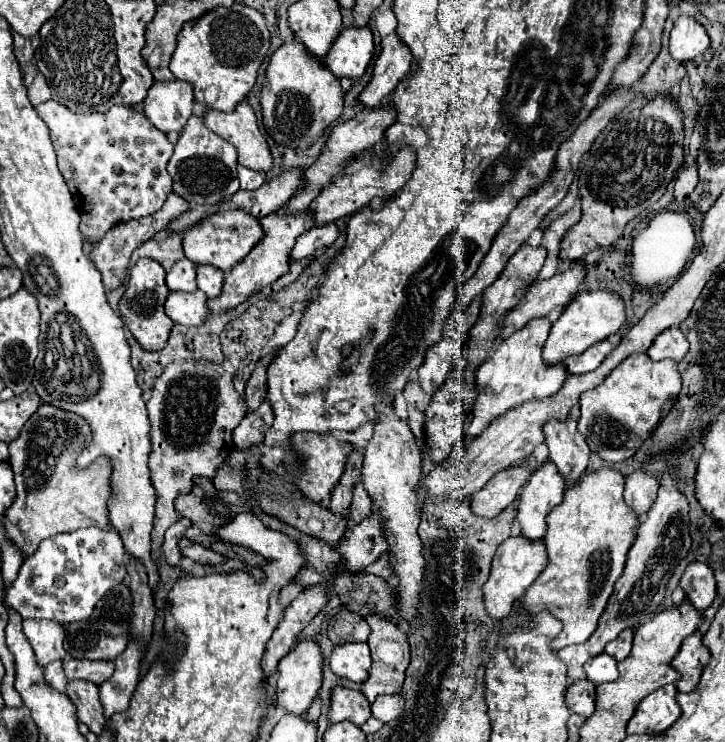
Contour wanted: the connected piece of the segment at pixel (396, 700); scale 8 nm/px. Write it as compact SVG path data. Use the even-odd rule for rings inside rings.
M383 695L383 697L377 697L377 701L371 705L371 711L373 711L373 717L387 723L397 719L403 713L403 705L405 705L403 695Z

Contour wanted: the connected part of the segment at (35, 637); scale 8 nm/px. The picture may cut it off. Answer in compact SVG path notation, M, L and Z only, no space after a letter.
M23 621L23 631L35 651L37 663L47 665L65 657L63 637L65 629L55 621Z

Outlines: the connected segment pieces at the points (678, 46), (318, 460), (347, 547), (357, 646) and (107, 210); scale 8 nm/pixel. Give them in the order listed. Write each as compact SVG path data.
M681 15L671 29L671 41L669 41L671 57L679 63L687 63L693 61L697 55L701 55L707 47L709 47L709 35L703 29L703 25L697 23L693 17Z
M295 433L293 435L293 451L295 453L303 453L303 473L299 471L299 475L295 477L297 487L303 491L303 495L307 495L311 501L321 503L323 499L331 497L331 489L335 489L335 485L339 483L347 459L353 453L353 445L347 441L339 441L333 435L317 435L317 433Z
M371 515L369 517L371 523L367 525L367 519L361 521L359 525L355 525L353 529L349 527L343 535L343 539L335 545L335 551L343 557L343 573L347 575L353 575L353 573L363 573L363 569L371 563L375 563L379 559L381 553L385 553L387 549L387 541L383 539L381 535L381 519L377 515Z
M345 643L333 649L329 657L331 671L357 685L367 681L371 669L371 655L367 643Z
M53 99L37 105L35 111L51 131L59 171L81 215L79 229L85 239L95 243L117 223L149 217L163 207L173 185L165 169L173 145L143 113L117 105L107 113L83 115Z

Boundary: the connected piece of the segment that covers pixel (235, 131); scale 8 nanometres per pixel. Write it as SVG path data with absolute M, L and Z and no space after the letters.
M245 101L239 103L233 113L221 113L215 109L207 111L205 125L237 149L241 165L259 173L267 173L273 167L269 143L257 127L257 117L251 105Z

